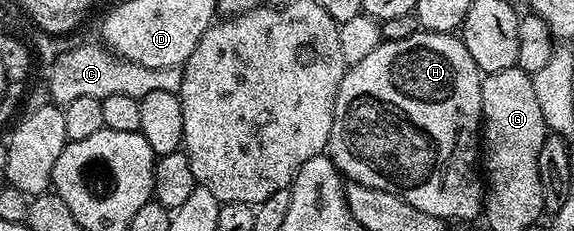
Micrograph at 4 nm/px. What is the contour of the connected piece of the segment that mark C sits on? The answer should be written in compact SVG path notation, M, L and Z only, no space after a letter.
M95 43L70 47L55 57L50 67L50 76L46 79L46 87L55 104L64 105L68 101L76 101L76 97L96 97L102 100L104 97L112 97L112 93L124 93L139 100L156 89L164 89L164 93L177 93L180 89L181 67L136 65L127 59L119 59L113 51Z

